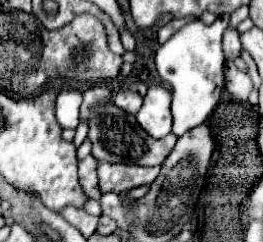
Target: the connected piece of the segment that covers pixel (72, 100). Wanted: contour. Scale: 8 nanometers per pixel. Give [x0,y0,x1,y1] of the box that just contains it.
[56,87,82,129]

